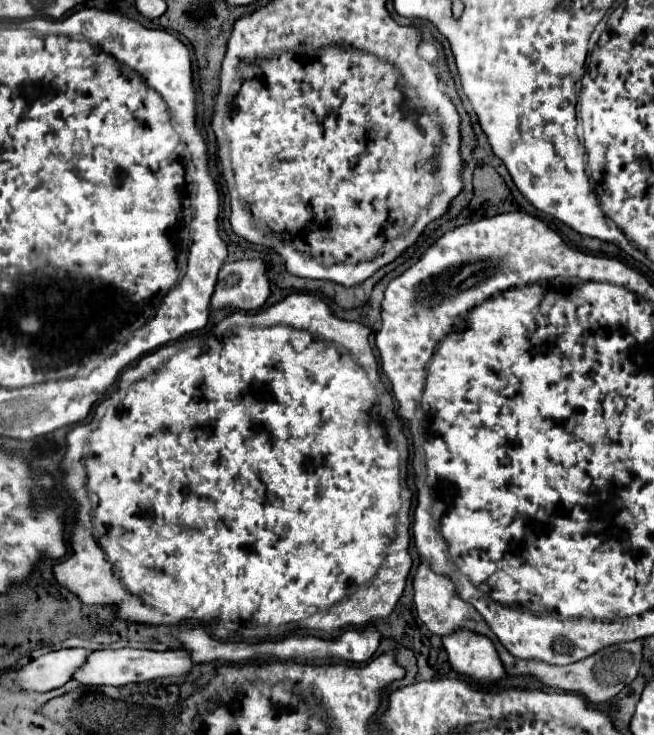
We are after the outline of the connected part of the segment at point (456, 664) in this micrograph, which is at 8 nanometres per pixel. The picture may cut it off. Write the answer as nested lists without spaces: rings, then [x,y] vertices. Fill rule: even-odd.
[[[454,633],[452,637],[444,637],[442,643],[448,651],[450,667],[478,687],[486,689],[504,677],[498,653],[488,637],[476,633]]]

